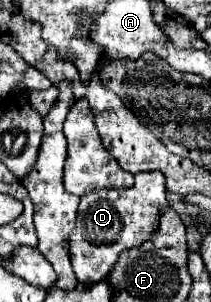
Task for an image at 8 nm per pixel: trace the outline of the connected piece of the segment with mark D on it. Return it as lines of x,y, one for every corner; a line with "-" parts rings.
145,171
135,175
135,185
129,189
101,189
91,191
89,195
81,197
79,211
77,211
77,227
69,237
69,253
71,265
77,275
79,283
97,283
107,279
111,267
117,263
119,255
125,249
139,247
141,243
149,241
151,235
157,231
157,223
161,219
161,211
167,207
167,191
165,191
165,177
161,171

